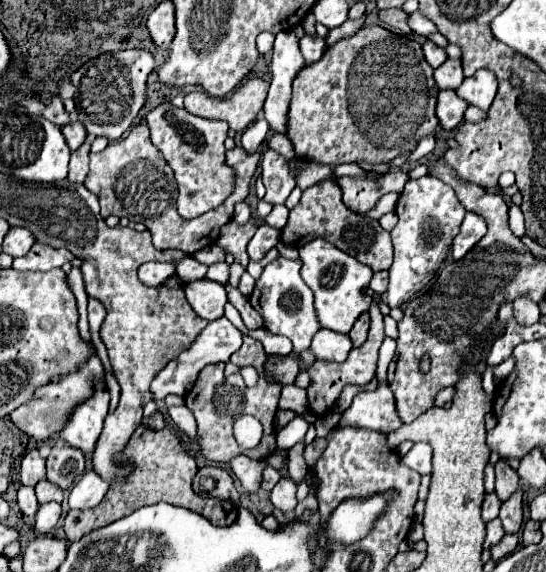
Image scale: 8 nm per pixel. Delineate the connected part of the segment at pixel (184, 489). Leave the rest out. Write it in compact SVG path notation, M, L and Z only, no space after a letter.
M139 427L133 433L133 437L129 439L123 455L135 463L135 473L129 477L129 481L111 485L111 489L107 491L107 495L103 497L103 501L95 509L69 511L67 517L65 517L65 525L63 525L67 541L71 541L71 543L79 541L83 535L91 533L93 529L105 527L105 525L137 511L143 505L155 505L159 501L179 505L179 507L187 507L187 509L207 517L211 523L223 525L223 527L231 525L237 519L237 507L233 503L223 503L223 501L217 501L217 499L205 499L205 497L199 497L191 489L191 481L197 473L197 463L183 449L181 441L177 439L177 435L171 429L165 427L161 431L153 431L149 427Z

